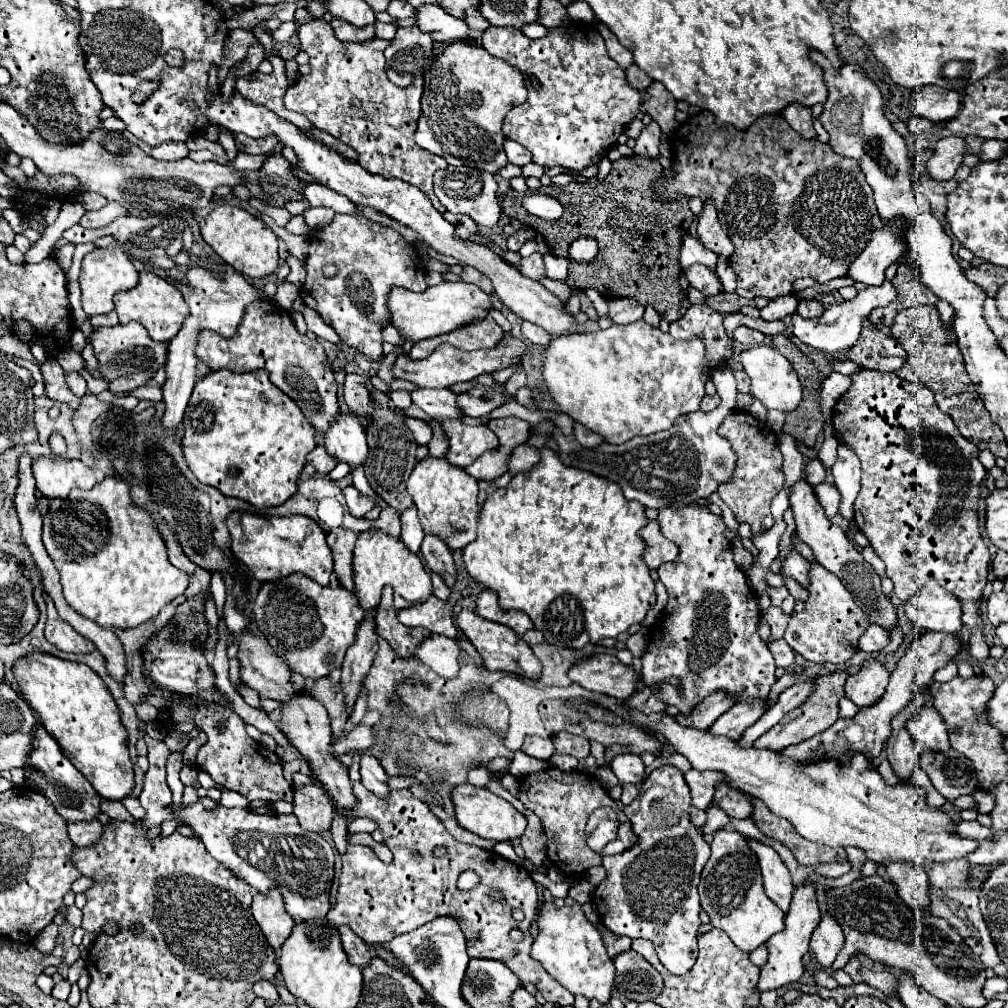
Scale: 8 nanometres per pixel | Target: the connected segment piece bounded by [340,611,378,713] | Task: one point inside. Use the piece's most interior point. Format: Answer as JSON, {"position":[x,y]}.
{"position":[359,657]}

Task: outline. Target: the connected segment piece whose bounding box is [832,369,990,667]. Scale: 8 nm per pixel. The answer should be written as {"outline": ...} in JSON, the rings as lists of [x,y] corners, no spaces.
{"outline":[[[862,369],[852,375],[852,387],[842,395],[832,415],[836,439],[854,447],[862,461],[862,489],[854,503],[854,519],[860,531],[868,537],[876,555],[886,563],[886,575],[894,583],[894,593],[900,601],[908,601],[928,581],[938,581],[962,601],[962,622],[972,629],[970,657],[984,667],[990,659],[983,635],[981,603],[983,589],[990,573],[990,553],[980,535],[978,499],[986,469],[978,461],[978,447],[964,439],[954,421],[942,413],[934,401],[934,393],[922,385],[898,379],[896,373],[872,375]]]}

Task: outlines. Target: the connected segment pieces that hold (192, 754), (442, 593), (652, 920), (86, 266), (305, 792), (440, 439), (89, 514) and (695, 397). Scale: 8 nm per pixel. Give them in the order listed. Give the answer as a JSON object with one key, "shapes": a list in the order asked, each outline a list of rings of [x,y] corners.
{"shapes":[[[[202,731],[196,738],[189,741],[187,747],[183,752],[184,766],[190,767],[190,765],[194,765],[198,749],[206,742],[206,740],[206,734]]],[[[432,573],[432,585],[434,585],[434,597],[438,597],[438,599],[442,599],[442,601],[448,601],[448,597],[450,597],[450,587],[448,587],[436,573]]],[[[664,765],[650,773],[646,783],[640,789],[640,795],[624,807],[626,817],[636,827],[638,843],[620,855],[602,857],[602,867],[606,869],[606,879],[594,889],[592,905],[596,907],[602,923],[616,935],[626,935],[630,939],[648,939],[654,943],[656,953],[674,975],[684,975],[696,961],[696,935],[700,927],[700,899],[698,899],[698,881],[700,873],[710,857],[710,845],[704,841],[702,831],[692,825],[688,809],[692,807],[690,787],[684,779],[684,773],[674,765]]],[[[120,245],[108,249],[96,249],[82,259],[82,273],[80,273],[80,289],[82,289],[82,309],[88,317],[110,313],[114,309],[112,297],[120,289],[130,289],[138,283],[138,271],[134,269],[132,261],[120,249]]],[[[312,783],[296,789],[292,803],[294,803],[294,815],[298,817],[300,825],[306,831],[322,833],[330,829],[334,805],[330,805],[330,799],[326,797],[322,785]]],[[[434,425],[434,437],[428,443],[430,455],[432,457],[446,457],[446,449],[448,449],[448,437],[444,433],[444,429],[440,425]]],[[[106,477],[90,491],[72,489],[66,499],[52,499],[44,517],[44,547],[52,557],[64,587],[64,599],[82,617],[104,629],[130,629],[156,617],[162,607],[184,595],[188,575],[176,569],[166,555],[166,545],[150,515],[130,501],[128,485],[118,477]]],[[[646,321],[630,325],[613,324],[610,329],[596,333],[574,333],[556,337],[542,353],[542,377],[548,393],[558,403],[560,411],[574,421],[606,437],[608,443],[624,443],[636,435],[650,435],[670,429],[682,413],[698,411],[706,395],[704,385],[710,379],[710,365],[706,361],[706,345],[702,339],[674,339],[670,333],[652,327]]]]}

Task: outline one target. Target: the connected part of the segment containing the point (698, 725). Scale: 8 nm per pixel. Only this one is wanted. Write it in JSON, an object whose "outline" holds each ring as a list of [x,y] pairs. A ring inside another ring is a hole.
{"outline":[[[718,691],[718,693],[712,693],[710,697],[706,697],[698,709],[694,709],[692,715],[682,715],[678,713],[674,719],[684,725],[684,727],[690,727],[690,729],[698,729],[698,731],[706,731],[722,713],[726,713],[732,705],[734,705],[734,697],[728,697],[726,693]]]}

